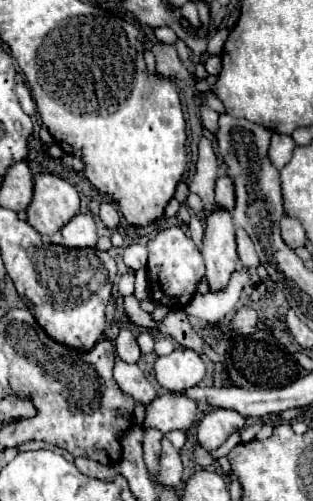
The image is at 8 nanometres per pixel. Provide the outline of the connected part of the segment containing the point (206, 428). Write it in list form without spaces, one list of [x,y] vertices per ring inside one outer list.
[[[213,409],[197,425],[197,443],[207,451],[215,451],[225,443],[225,439],[233,431],[239,431],[243,427],[245,417],[241,417],[237,411]]]

